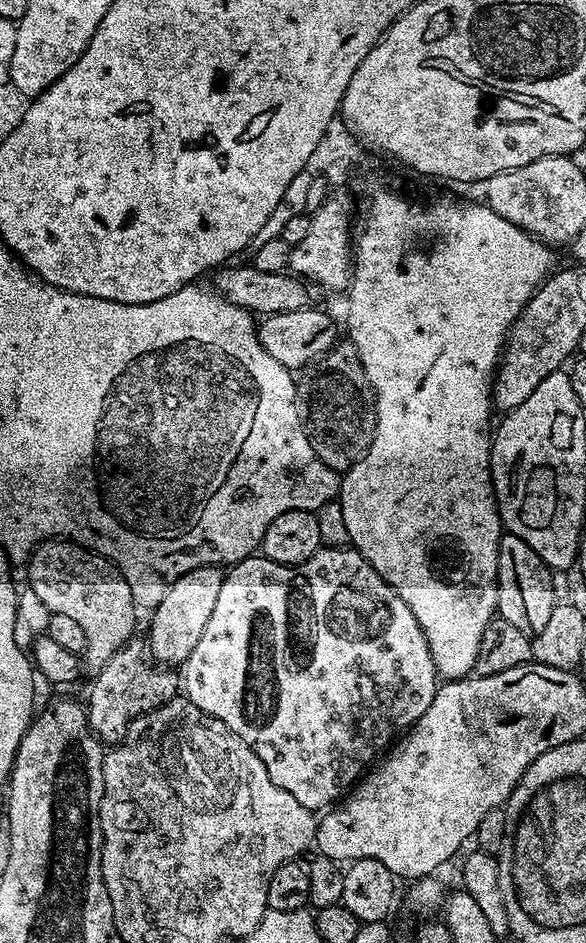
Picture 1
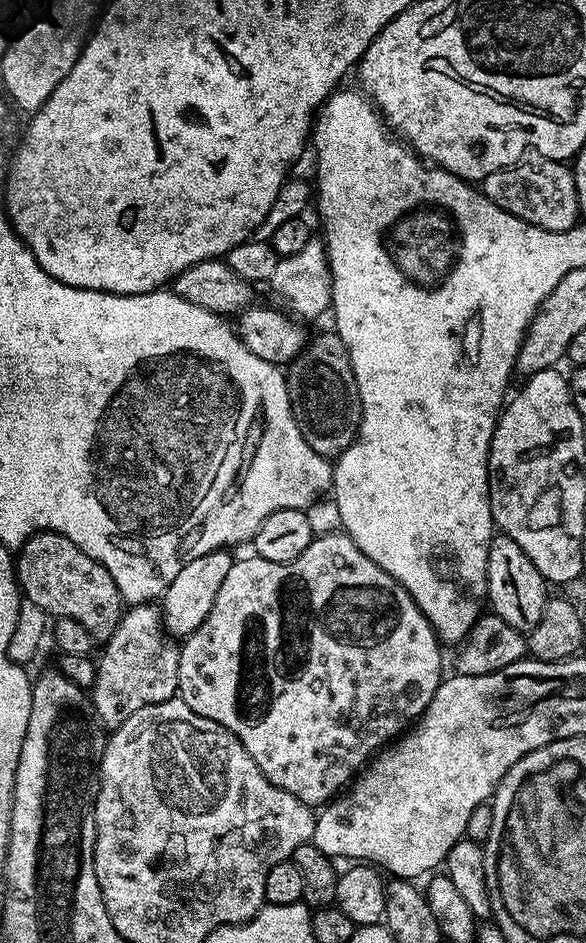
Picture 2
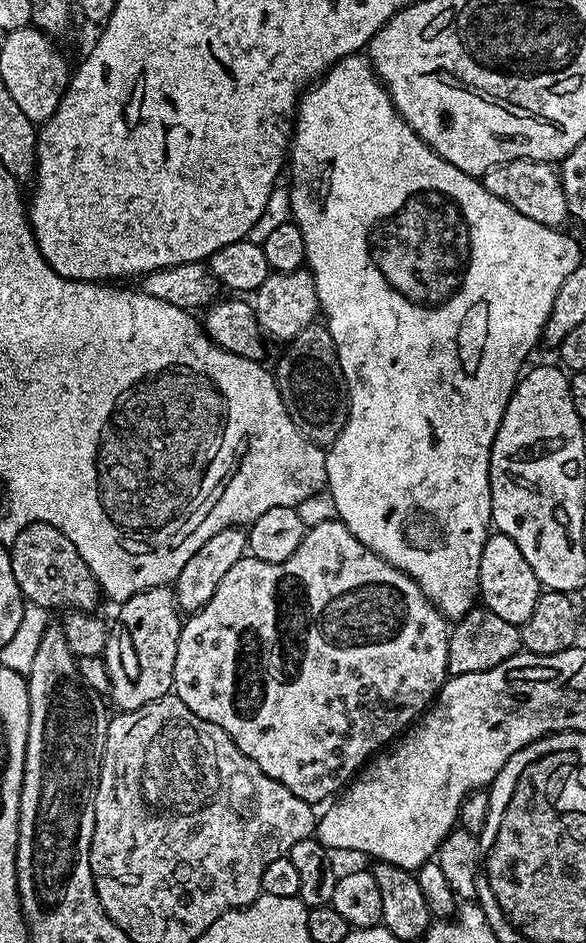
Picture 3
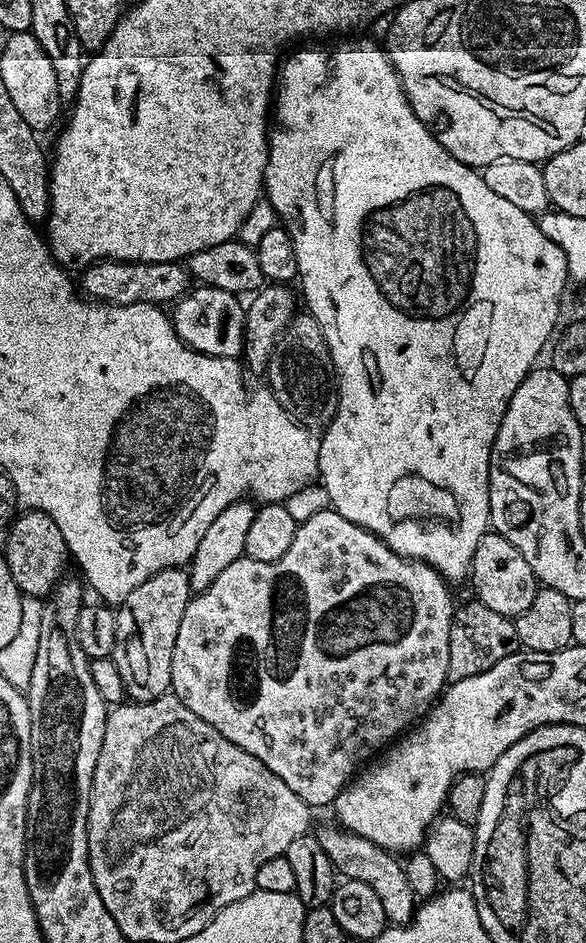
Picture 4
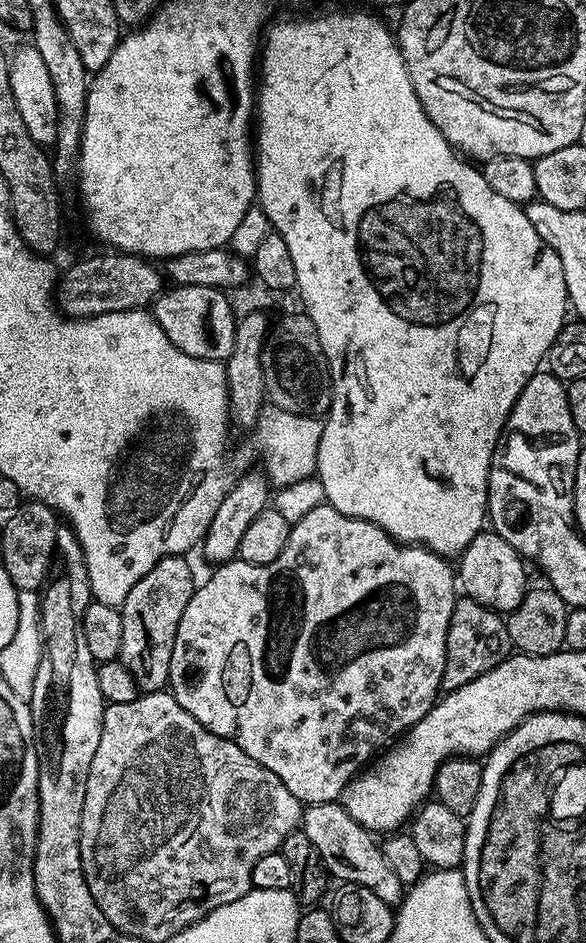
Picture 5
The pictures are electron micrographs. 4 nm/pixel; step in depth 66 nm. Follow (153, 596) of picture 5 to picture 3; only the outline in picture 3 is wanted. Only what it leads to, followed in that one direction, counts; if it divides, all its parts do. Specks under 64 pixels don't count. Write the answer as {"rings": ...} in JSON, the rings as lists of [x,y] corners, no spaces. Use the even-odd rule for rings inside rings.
{"rings":[[[171,587],[147,588],[123,601],[120,613],[110,624],[103,657],[112,685],[107,695],[121,712],[133,712],[173,691],[174,658],[178,658],[178,638],[182,613],[176,607]]]}

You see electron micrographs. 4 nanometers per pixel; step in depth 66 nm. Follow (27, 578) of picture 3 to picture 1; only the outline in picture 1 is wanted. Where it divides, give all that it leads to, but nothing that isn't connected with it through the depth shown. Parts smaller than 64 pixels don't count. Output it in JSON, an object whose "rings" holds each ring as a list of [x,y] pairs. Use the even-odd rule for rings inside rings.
{"rings":[[[53,538],[36,545],[31,549],[26,563],[28,563],[27,587],[32,588],[34,594],[38,594],[38,598],[42,598],[43,604],[52,611],[52,614],[66,614],[72,621],[78,622],[79,628],[86,633],[86,646],[82,653],[83,667],[87,671],[89,668],[89,673],[92,674],[100,672],[102,666],[106,666],[106,662],[110,662],[110,658],[133,639],[135,633],[132,631],[136,628],[138,606],[132,597],[132,587],[126,582],[123,572],[108,557],[67,538]]]}

